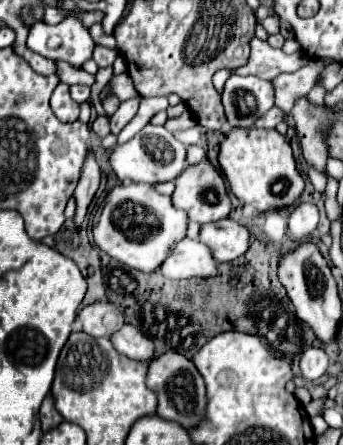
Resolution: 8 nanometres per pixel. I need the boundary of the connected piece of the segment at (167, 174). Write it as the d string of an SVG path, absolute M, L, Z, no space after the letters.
M148 123L130 141L116 145L110 153L110 165L112 165L112 171L118 175L118 179L136 181L136 183L170 181L186 167L184 159L186 159L186 145L182 145L168 129L152 123Z

